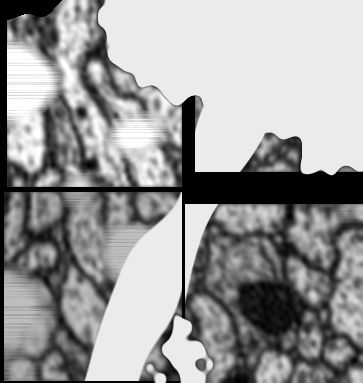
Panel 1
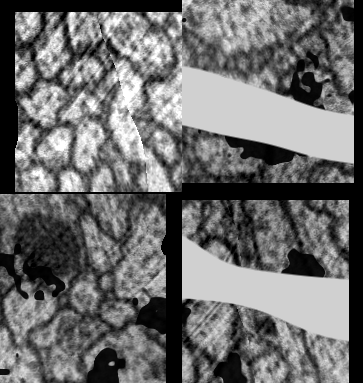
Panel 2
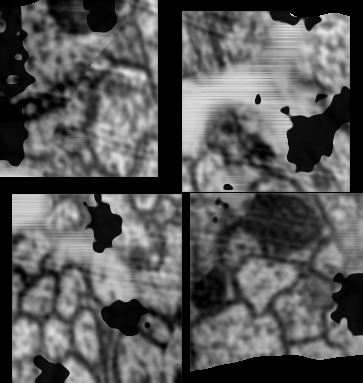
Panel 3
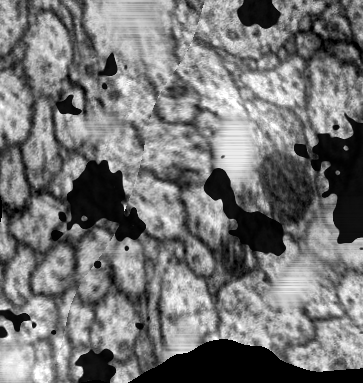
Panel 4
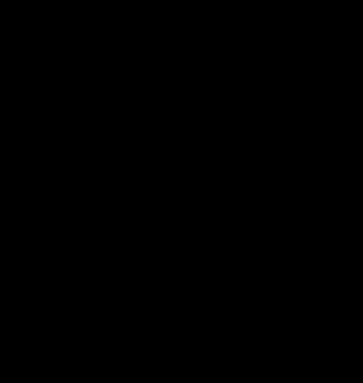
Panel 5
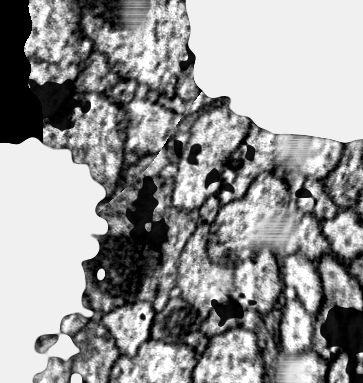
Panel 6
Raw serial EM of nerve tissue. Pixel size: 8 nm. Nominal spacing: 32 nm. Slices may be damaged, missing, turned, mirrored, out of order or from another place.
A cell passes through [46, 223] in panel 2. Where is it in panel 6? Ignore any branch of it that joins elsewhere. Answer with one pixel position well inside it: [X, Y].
[136, 256]

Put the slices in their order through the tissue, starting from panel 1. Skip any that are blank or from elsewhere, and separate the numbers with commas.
1, 2, 3, 4, 6

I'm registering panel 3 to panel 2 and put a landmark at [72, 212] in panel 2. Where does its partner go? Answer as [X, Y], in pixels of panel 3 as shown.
[77, 164]

